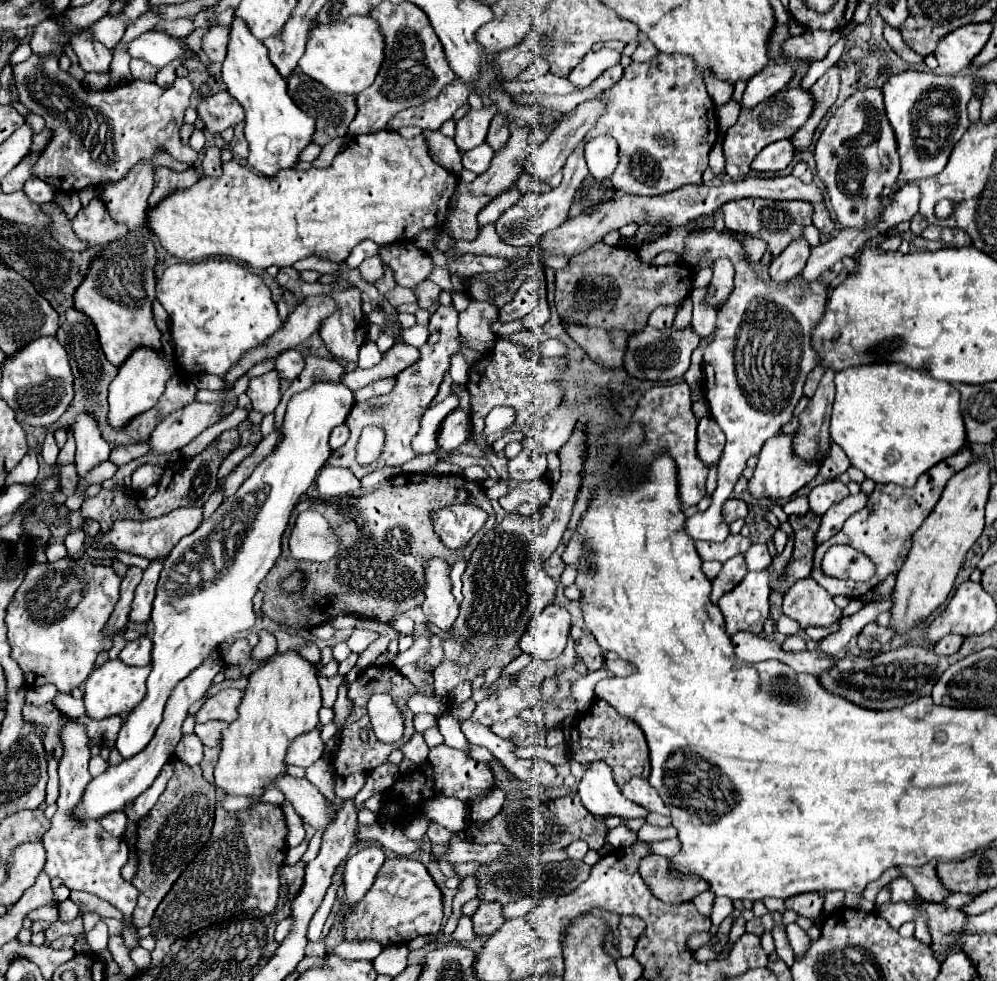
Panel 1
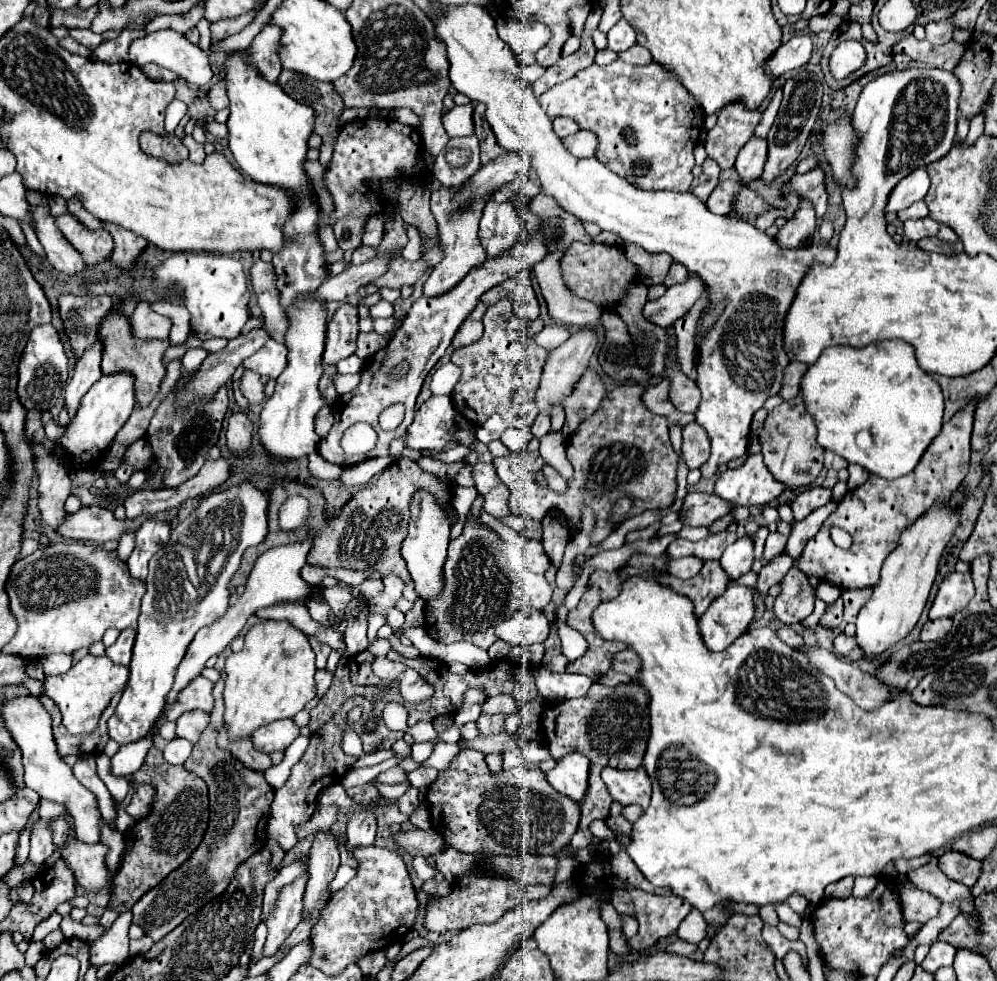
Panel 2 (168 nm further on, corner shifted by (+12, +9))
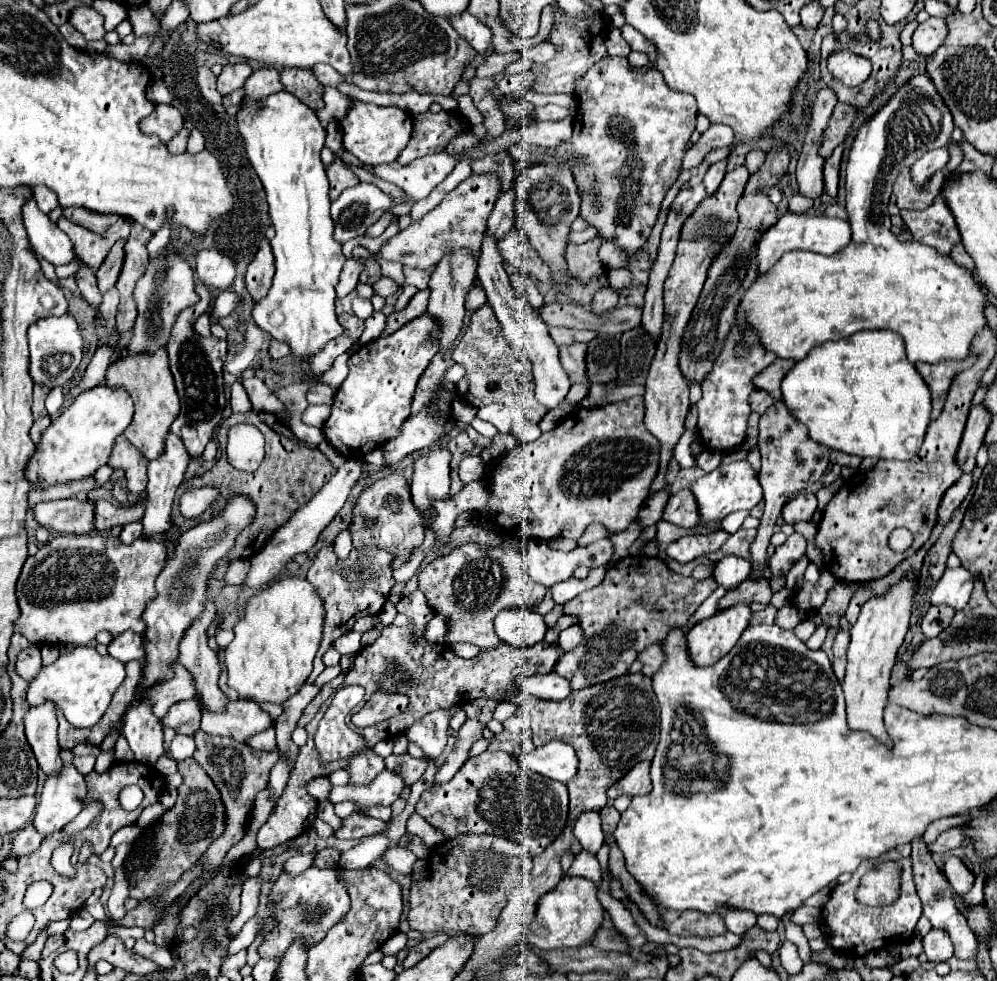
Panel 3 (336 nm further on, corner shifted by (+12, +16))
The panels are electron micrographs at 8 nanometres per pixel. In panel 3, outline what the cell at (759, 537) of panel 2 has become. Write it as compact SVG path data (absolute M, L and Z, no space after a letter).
M739 528L735 534L729 536L729 540L723 544L721 550L717 550L713 554L705 554L705 558L709 558L711 562L719 562L725 556L739 556L739 558L749 560L749 546L755 540L755 534L757 534L757 530Z

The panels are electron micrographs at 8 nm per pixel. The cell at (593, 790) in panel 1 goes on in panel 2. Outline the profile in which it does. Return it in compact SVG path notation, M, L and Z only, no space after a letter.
M569 753L557 761L555 769L547 771L547 781L563 795L581 803L589 789L591 763L581 753Z

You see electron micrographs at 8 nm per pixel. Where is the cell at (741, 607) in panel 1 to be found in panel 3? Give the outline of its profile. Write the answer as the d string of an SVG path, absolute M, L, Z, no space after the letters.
M745 604L737 608L727 608L715 616L699 622L687 634L689 658L695 666L711 666L721 660L741 638L743 630L749 626L751 610Z

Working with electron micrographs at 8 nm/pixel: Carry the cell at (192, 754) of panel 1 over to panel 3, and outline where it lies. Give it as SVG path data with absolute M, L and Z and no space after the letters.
M177 734L169 746L169 756L177 762L185 760L185 758L191 758L195 752L195 740L193 736L181 736Z

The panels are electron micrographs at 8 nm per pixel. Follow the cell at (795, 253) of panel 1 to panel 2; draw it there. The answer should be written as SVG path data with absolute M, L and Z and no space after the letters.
M801 201L799 211L785 227L779 229L775 241L783 249L799 249L811 243L813 233L815 233L815 211L807 201Z

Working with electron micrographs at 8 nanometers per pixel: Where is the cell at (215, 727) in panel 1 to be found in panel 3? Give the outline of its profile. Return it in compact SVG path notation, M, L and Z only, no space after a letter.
M197 700L177 702L161 718L163 726L169 726L177 734L187 734L187 736L193 736L199 730L199 722L201 722L201 710Z

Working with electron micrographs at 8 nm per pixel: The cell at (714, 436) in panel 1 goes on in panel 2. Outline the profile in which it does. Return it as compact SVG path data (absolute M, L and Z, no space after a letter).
M687 423L683 427L683 445L681 445L683 461L689 469L699 469L711 455L711 443L707 431L699 423Z

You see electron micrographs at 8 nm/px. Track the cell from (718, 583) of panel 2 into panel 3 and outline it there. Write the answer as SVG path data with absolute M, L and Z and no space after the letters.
M627 556L623 560L619 560L617 564L613 564L603 582L591 590L581 592L579 596L575 596L571 602L567 602L565 606L573 606L575 614L581 620L581 630L583 630L583 642L565 652L557 664L553 666L553 672L567 678L571 684L571 692L587 688L587 686L595 686L595 684L603 684L609 682L613 678L619 678L623 674L629 672L629 666L635 662L635 658L651 644L659 644L665 640L665 636L675 628L675 626L683 626L693 612L703 604L703 600L707 596L713 594L713 590L717 588L713 578L705 578L705 580L691 580L691 594L681 596L679 594L679 574L671 572L665 562L661 558L649 558L649 556Z

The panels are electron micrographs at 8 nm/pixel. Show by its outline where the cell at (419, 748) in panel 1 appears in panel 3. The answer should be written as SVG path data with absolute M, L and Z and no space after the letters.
M459 706L439 708L437 712L425 714L417 724L413 724L407 732L411 742L417 742L429 758L437 758L447 746L447 730L451 716L459 710Z

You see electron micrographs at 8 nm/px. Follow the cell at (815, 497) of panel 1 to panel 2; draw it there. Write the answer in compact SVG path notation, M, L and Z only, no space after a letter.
M811 487L811 489L803 491L803 493L799 493L795 497L795 501L791 503L795 521L805 519L811 511L815 511L817 507L827 505L829 501L831 501L831 489L827 489L827 487Z

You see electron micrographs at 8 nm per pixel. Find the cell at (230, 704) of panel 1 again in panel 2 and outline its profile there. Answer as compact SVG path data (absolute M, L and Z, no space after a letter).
M205 677L193 679L181 691L177 703L173 707L169 707L167 719L177 721L185 711L195 711L195 709L211 713L213 711L213 695L211 695L211 691L213 691L213 683L209 679L205 679Z

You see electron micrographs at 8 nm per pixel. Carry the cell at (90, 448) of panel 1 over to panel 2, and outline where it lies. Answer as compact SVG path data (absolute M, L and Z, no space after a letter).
M97 341L85 355L83 359L77 361L73 377L65 389L65 411L69 413L69 419L73 419L77 415L77 407L81 405L83 395L91 389L91 385L103 375L99 369L101 363L101 343Z

